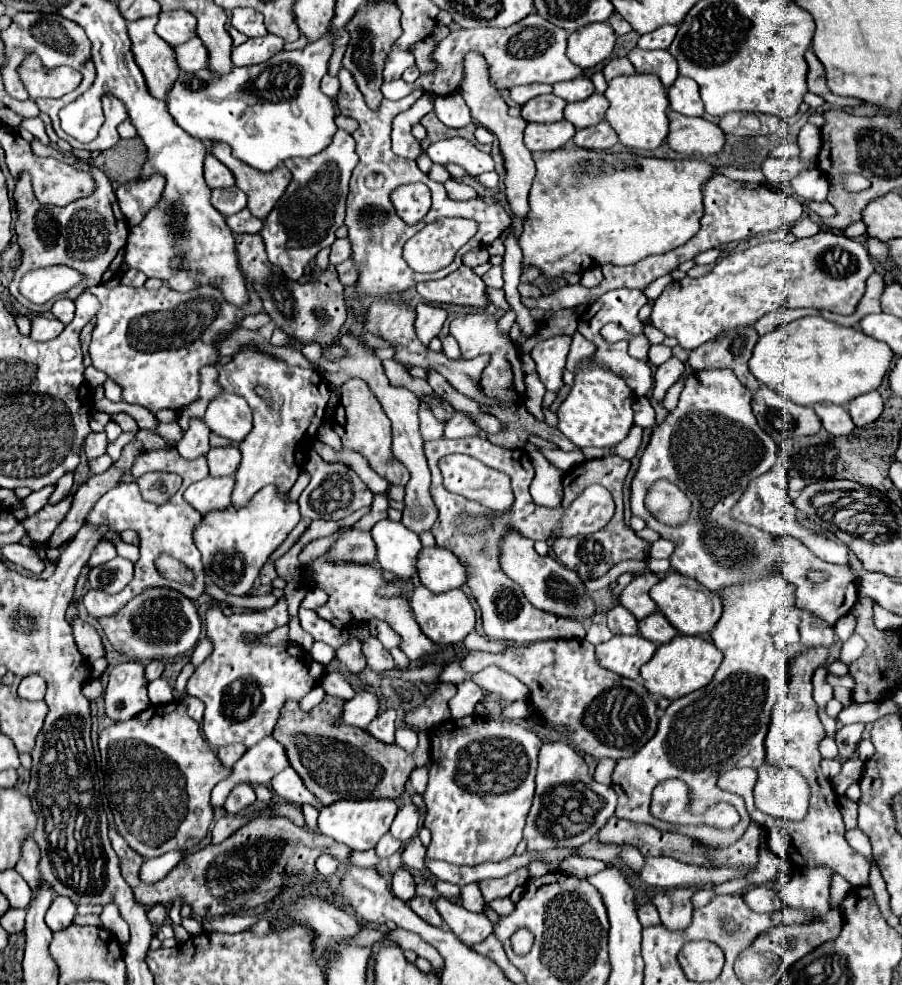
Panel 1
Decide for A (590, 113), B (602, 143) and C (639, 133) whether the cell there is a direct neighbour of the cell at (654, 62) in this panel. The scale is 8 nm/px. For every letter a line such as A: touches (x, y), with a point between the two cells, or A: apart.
A: apart
B: apart
C: touches (655, 75)

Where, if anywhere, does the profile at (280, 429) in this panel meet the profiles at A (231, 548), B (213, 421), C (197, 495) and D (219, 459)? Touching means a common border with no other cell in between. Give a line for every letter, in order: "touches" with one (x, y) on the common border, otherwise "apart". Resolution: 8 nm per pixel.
A: touches (257, 492)
B: touches (250, 408)
C: touches (232, 491)
D: touches (240, 459)

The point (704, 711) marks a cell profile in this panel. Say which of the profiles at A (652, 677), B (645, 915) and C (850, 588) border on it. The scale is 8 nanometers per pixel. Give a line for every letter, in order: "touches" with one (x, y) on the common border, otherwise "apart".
A: touches (713, 676)
B: apart
C: touches (793, 593)

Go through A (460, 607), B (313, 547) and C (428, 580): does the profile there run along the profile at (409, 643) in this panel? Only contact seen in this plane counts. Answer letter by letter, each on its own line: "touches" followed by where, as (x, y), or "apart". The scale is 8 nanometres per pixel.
A: touches (420, 627)
B: touches (316, 558)
C: apart

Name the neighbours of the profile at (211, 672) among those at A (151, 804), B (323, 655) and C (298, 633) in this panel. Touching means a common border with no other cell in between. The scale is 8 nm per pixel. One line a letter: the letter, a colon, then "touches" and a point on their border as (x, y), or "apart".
A: touches (205, 737)
B: touches (316, 660)
C: touches (299, 645)

